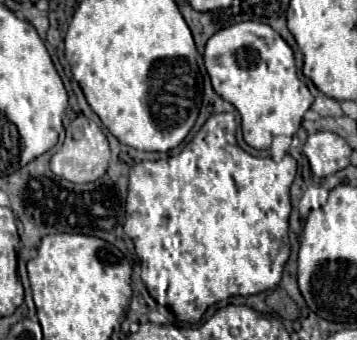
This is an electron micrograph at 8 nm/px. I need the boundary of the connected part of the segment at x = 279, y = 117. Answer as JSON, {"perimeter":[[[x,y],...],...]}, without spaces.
{"perimeter":[[[239,22],[229,28],[223,28],[221,32],[213,34],[207,40],[205,46],[205,68],[211,76],[213,90],[227,102],[231,102],[237,112],[241,114],[241,129],[245,142],[251,148],[257,150],[267,150],[271,146],[271,140],[275,136],[293,136],[303,120],[303,114],[311,108],[313,96],[307,90],[307,86],[297,78],[297,68],[295,68],[295,56],[289,44],[273,32],[267,24],[261,22]]]}

